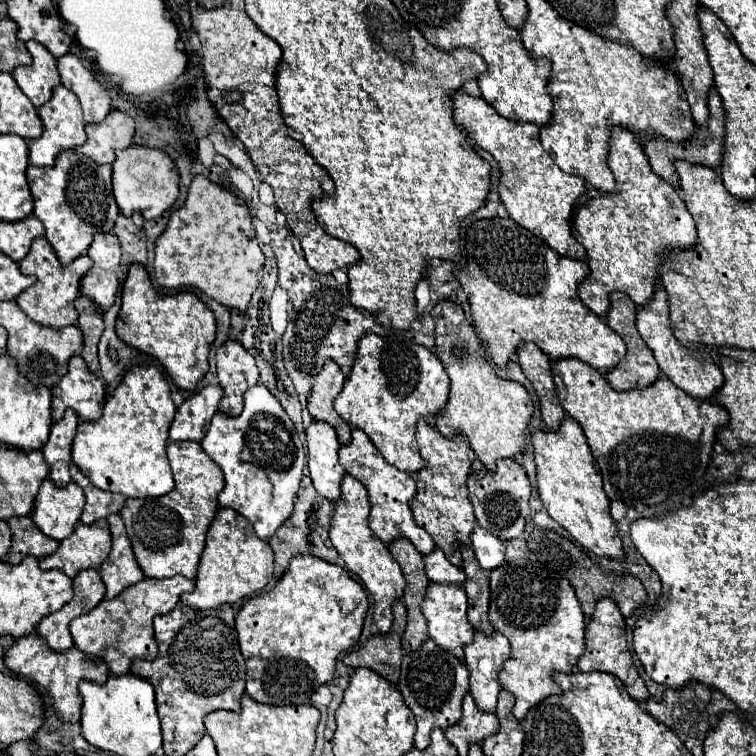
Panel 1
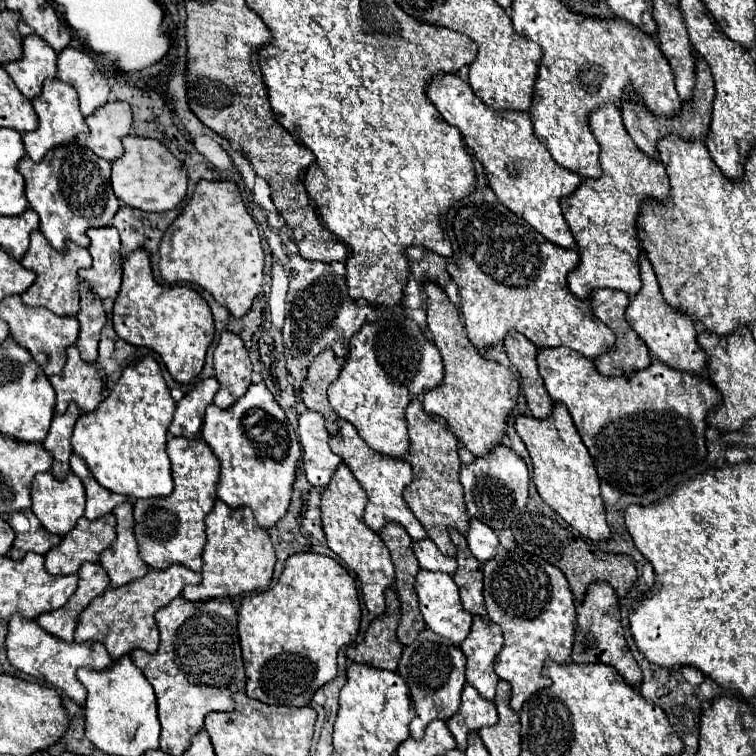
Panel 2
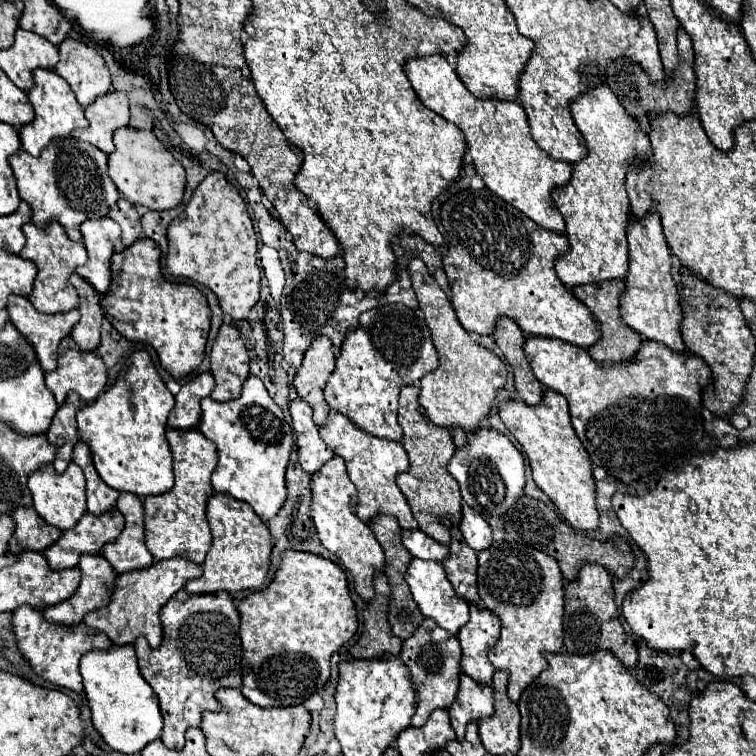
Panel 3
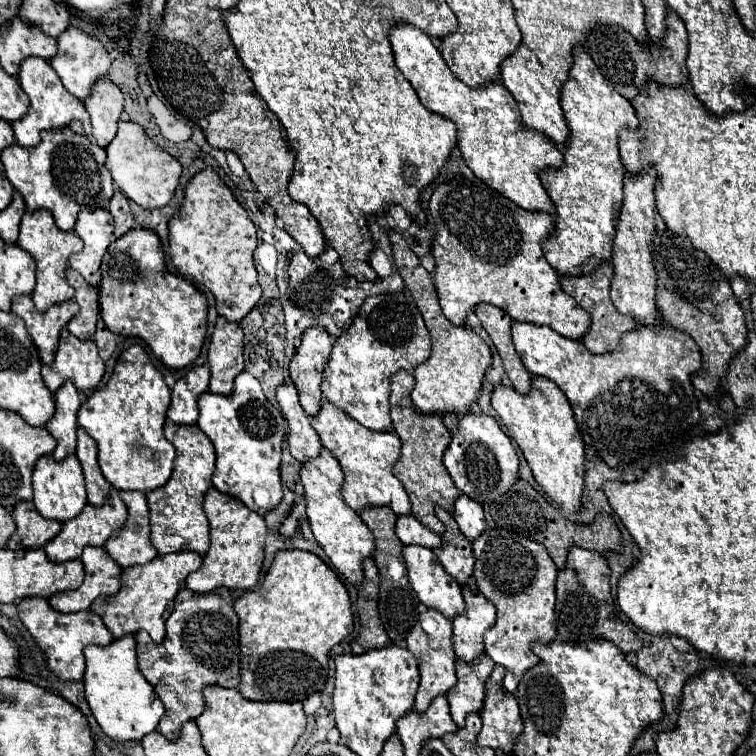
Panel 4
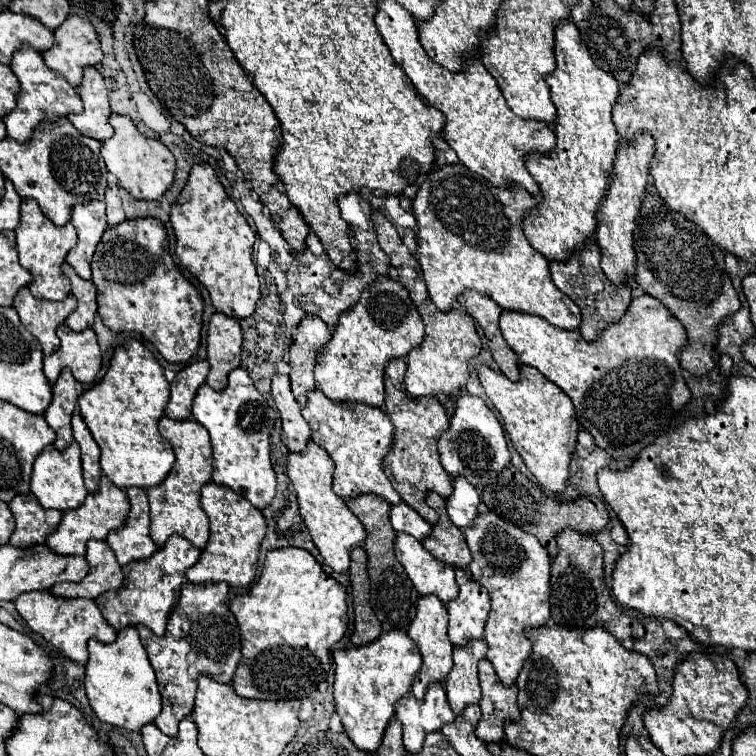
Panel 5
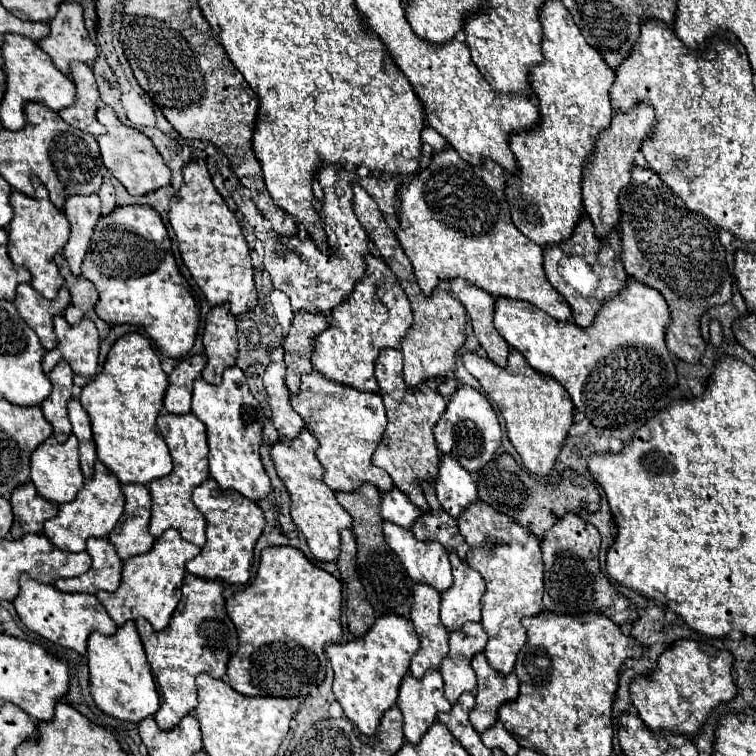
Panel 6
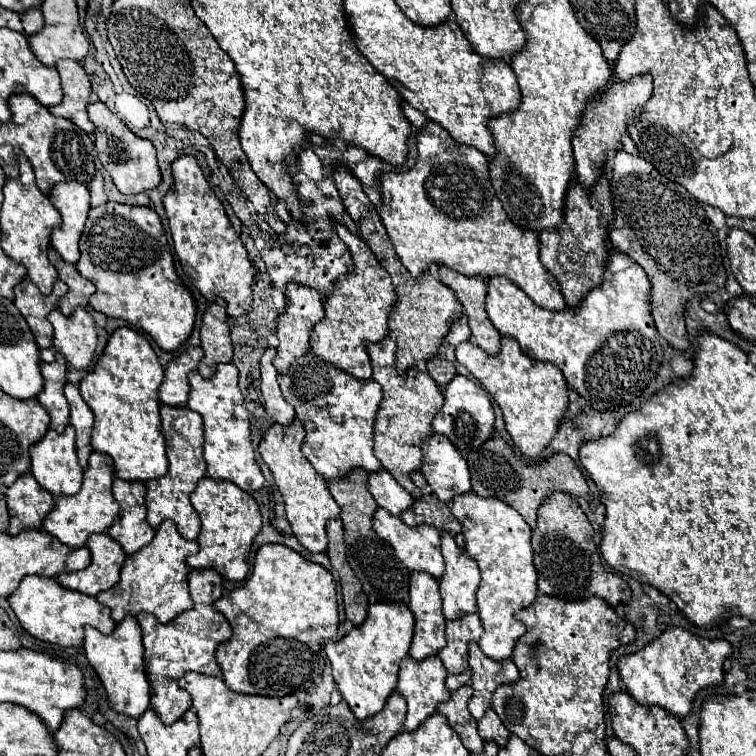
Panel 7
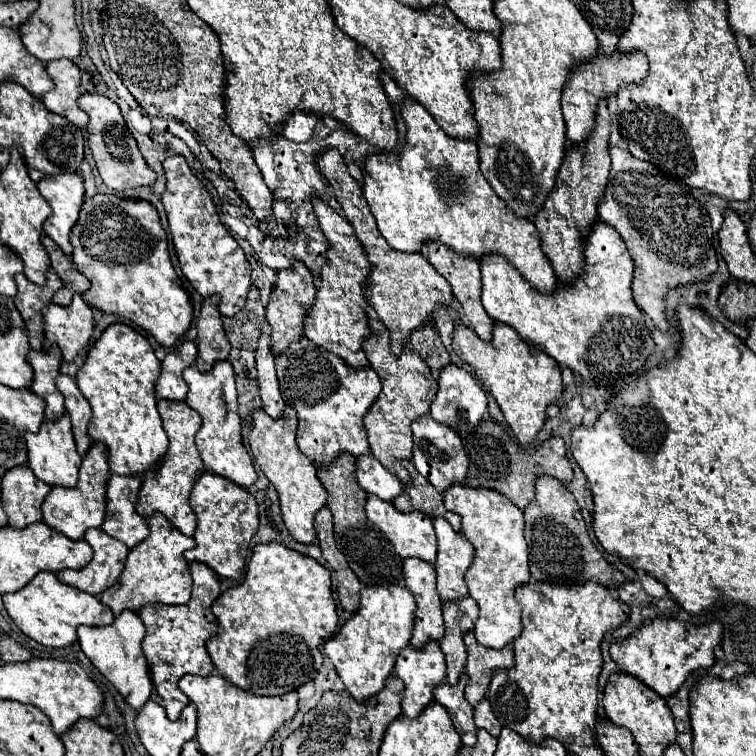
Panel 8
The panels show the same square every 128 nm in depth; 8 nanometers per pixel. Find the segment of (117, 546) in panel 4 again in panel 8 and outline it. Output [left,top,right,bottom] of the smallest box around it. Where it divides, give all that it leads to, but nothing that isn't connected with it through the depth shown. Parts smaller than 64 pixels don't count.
[102,474,150,548]

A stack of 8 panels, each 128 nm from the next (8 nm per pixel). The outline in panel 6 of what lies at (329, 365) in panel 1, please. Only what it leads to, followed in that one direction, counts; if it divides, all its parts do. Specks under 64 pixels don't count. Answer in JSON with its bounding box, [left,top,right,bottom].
[284,312,326,394]

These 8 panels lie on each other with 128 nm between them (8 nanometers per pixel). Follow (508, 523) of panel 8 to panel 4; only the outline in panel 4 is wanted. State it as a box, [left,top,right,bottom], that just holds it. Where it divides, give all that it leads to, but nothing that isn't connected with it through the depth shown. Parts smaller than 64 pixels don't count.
[474,528,556,692]

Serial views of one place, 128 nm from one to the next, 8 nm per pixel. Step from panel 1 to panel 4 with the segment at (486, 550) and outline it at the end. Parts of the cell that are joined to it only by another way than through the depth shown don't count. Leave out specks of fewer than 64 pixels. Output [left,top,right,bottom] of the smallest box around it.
[452,494,486,540]

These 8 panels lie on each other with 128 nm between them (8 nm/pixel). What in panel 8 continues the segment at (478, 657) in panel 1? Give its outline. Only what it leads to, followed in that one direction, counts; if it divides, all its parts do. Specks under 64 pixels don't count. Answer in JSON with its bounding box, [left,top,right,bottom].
[432,516,474,602]

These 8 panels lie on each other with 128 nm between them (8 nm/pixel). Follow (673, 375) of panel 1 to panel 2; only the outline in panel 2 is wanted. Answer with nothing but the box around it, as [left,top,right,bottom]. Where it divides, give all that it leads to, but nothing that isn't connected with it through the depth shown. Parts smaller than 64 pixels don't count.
[626,250,706,374]

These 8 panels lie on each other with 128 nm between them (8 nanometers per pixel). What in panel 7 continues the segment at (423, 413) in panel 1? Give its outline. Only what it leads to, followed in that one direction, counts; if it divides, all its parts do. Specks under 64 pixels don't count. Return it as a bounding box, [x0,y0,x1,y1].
[310,224,396,380]

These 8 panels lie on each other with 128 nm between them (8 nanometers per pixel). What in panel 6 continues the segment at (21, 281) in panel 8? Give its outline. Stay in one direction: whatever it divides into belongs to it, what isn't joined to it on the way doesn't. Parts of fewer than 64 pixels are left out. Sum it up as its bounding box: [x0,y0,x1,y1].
[14,284,70,350]

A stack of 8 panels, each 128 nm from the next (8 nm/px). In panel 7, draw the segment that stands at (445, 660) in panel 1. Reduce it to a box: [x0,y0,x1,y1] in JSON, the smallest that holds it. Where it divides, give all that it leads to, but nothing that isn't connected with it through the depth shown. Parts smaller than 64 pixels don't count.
[410,572,446,660]

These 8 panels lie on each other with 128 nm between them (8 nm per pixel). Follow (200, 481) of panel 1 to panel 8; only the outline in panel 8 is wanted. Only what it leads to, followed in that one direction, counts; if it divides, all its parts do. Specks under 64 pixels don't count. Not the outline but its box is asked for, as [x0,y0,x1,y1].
[136,398,206,536]

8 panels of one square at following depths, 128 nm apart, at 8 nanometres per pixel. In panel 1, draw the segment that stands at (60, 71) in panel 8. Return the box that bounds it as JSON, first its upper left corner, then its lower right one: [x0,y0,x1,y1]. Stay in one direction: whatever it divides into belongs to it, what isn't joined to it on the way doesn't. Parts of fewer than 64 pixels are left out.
[76,110,134,164]

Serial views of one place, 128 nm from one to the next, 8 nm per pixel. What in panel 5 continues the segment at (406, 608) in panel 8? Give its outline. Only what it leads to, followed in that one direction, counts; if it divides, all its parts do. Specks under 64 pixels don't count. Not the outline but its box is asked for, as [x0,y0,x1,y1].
[332,630,422,752]

